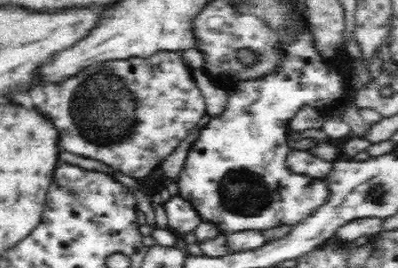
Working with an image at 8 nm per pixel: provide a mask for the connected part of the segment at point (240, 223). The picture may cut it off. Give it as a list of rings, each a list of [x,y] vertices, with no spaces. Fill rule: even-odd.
[[[302,27],[301,30],[302,34],[286,48],[288,56],[278,74],[242,83],[234,94],[228,94],[226,109],[222,114],[212,116],[200,130],[200,138],[192,145],[192,150],[184,163],[184,170],[178,176],[178,188],[180,188],[178,194],[192,204],[192,208],[198,212],[198,216],[204,222],[214,224],[222,234],[234,234],[252,228],[270,230],[282,224],[298,224],[304,218],[308,218],[316,208],[326,204],[330,196],[330,188],[324,178],[312,178],[288,170],[286,156],[291,150],[286,144],[284,134],[286,130],[290,130],[289,120],[304,107],[304,104],[321,110],[344,104],[346,86],[343,80],[346,78],[346,72],[350,70],[348,62],[350,58],[340,54],[333,62],[323,62],[313,46],[312,34],[306,27]]]

